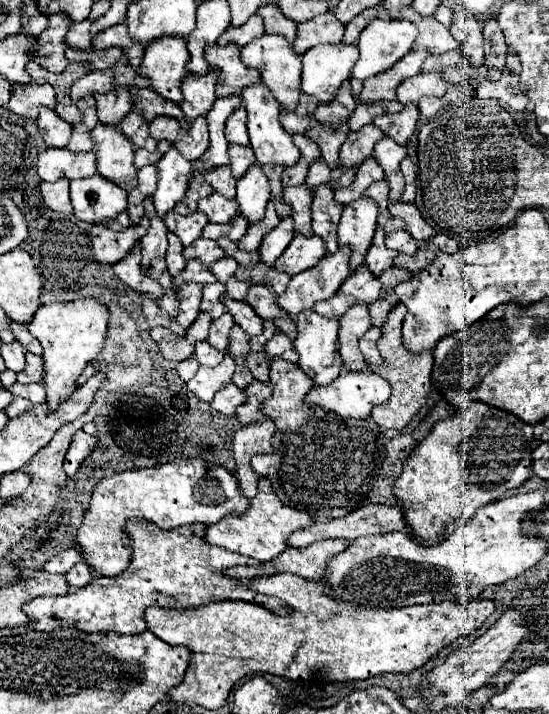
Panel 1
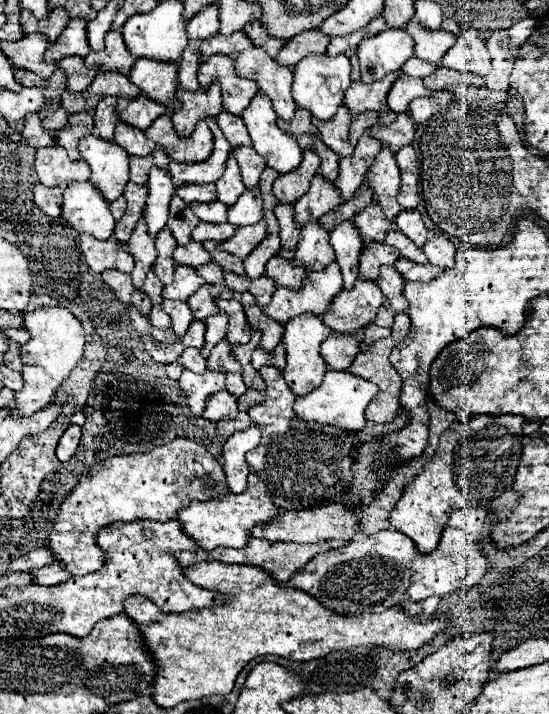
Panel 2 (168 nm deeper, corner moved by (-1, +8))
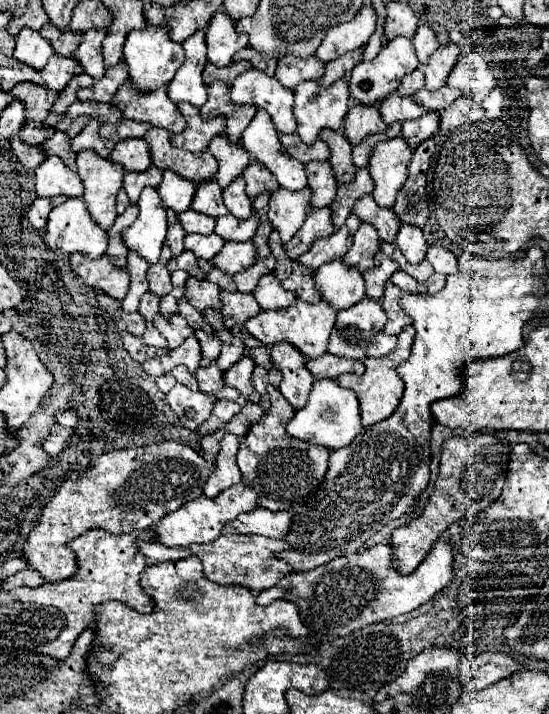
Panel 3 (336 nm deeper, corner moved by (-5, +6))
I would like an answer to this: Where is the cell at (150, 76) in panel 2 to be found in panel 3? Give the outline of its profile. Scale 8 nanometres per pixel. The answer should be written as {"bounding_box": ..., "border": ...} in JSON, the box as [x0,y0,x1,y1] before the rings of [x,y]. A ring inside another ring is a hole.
{"bounding_box":[112,81,184,133],"border":[[[126,81],[116,91],[112,103],[124,111],[122,117],[126,119],[146,121],[172,133],[184,131],[184,115],[170,101],[168,89],[156,89],[156,93],[148,93],[148,97],[136,97],[136,93],[132,93],[132,81]]]}

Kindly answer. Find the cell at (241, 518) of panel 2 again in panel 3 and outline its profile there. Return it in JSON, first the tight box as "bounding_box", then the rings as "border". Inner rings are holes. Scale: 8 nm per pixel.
{"bounding_box":[152,485,258,547],"border":[[[234,485],[226,491],[222,491],[216,499],[208,499],[204,495],[200,495],[194,501],[184,503],[178,511],[168,513],[158,525],[154,525],[152,529],[158,533],[160,543],[168,545],[168,547],[188,547],[192,543],[198,545],[206,545],[216,541],[216,537],[222,535],[222,529],[228,521],[234,521],[240,513],[248,513],[252,509],[258,509],[258,497],[254,489],[248,489],[248,485]]]}

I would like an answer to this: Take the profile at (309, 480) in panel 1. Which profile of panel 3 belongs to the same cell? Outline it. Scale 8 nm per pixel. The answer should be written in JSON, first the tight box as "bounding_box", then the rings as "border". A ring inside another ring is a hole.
{"bounding_box":[236,385,332,511],"border":[[[268,385],[268,395],[272,407],[260,423],[250,427],[248,435],[244,437],[244,443],[240,443],[236,461],[242,471],[244,483],[254,487],[254,491],[258,493],[258,503],[262,507],[270,511],[292,511],[296,509],[296,505],[308,501],[308,497],[316,493],[316,485],[324,481],[324,473],[328,471],[328,457],[332,451],[288,437],[286,423],[292,419],[292,405],[288,405],[284,395],[274,385]]]}

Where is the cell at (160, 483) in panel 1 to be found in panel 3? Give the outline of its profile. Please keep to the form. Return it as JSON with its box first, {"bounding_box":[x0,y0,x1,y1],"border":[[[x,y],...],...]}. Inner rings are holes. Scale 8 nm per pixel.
{"bounding_box":[24,441,212,581],"border":[[[176,441],[104,453],[94,459],[86,471],[72,473],[48,501],[40,523],[32,529],[24,545],[26,561],[32,569],[40,571],[46,581],[64,581],[78,569],[76,555],[68,549],[68,541],[80,537],[88,529],[132,533],[152,527],[168,513],[196,499],[210,475],[212,463],[196,449]]]}

